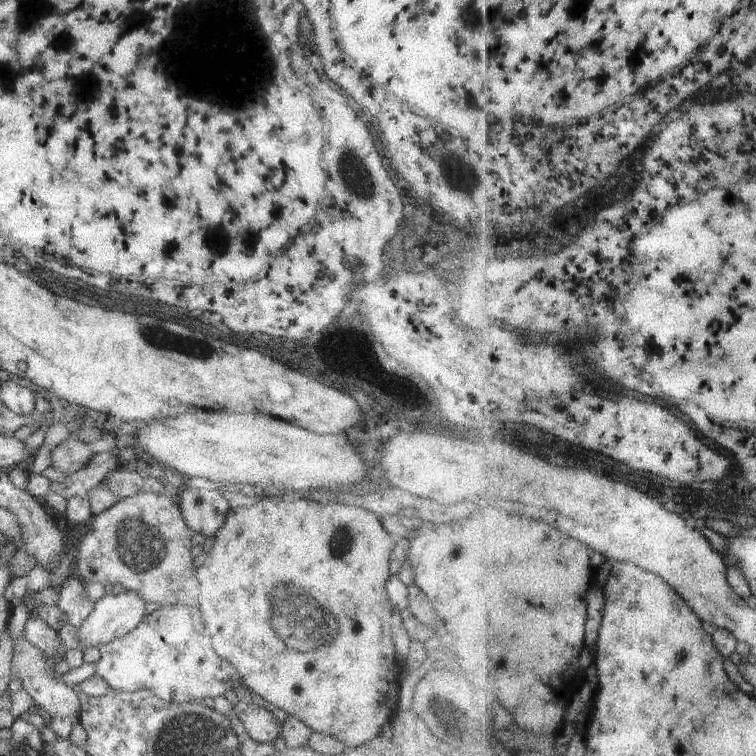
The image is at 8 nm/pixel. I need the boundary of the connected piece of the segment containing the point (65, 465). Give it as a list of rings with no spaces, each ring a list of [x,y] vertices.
[[[71,438],[69,440],[64,440],[62,444],[58,444],[54,450],[52,450],[52,464],[58,472],[72,474],[72,472],[77,472],[84,466],[88,464],[94,456],[94,452],[86,446],[85,442],[80,442],[77,438]]]

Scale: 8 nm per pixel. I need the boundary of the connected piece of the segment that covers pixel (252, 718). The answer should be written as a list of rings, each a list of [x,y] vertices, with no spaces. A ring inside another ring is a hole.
[[[234,704],[237,718],[254,742],[272,743],[282,731],[283,715],[255,704]]]

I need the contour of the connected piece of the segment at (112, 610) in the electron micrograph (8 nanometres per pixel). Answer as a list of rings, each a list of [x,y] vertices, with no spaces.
[[[136,592],[104,595],[94,602],[94,608],[84,624],[76,628],[80,650],[98,648],[134,630],[145,616],[145,606]]]

